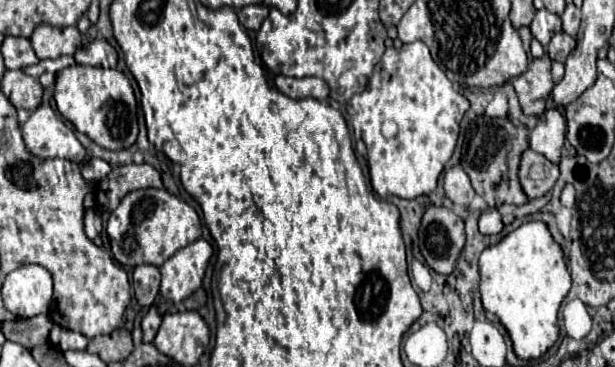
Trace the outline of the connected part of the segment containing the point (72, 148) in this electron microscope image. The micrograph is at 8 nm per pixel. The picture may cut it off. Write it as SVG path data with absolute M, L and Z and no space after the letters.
M45 104L35 108L23 124L23 140L27 150L39 158L67 158L75 164L81 164L85 158L85 148L77 140L73 128Z

